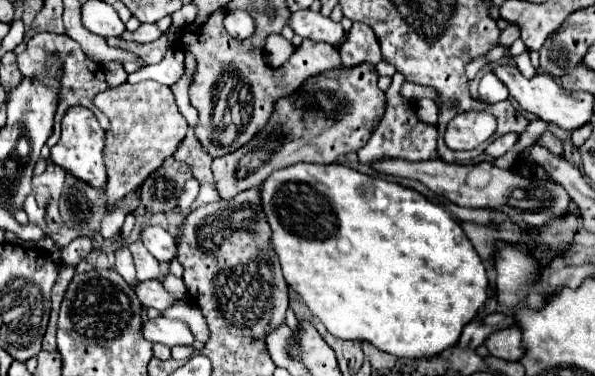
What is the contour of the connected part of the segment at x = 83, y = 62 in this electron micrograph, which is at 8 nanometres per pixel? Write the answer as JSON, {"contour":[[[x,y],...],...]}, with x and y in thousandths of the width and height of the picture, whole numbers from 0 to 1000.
{"contour":[[[62,88],[49,104],[45,114],[45,136],[29,146],[29,173],[32,173],[32,189],[39,199],[69,199],[72,194],[72,173],[79,168],[76,157],[82,152],[99,152],[106,178],[103,178],[103,231],[99,231],[99,274],[96,274],[96,295],[92,295],[92,338],[89,338],[89,354],[86,364],[79,370],[79,386],[92,386],[99,375],[99,327],[103,327],[103,311],[109,301],[113,285],[119,279],[143,279],[143,285],[153,285],[156,279],[156,258],[170,242],[180,237],[180,221],[176,221],[176,189],[170,173],[156,168],[134,120],[116,104],[113,93],[96,93],[96,88]]]}

